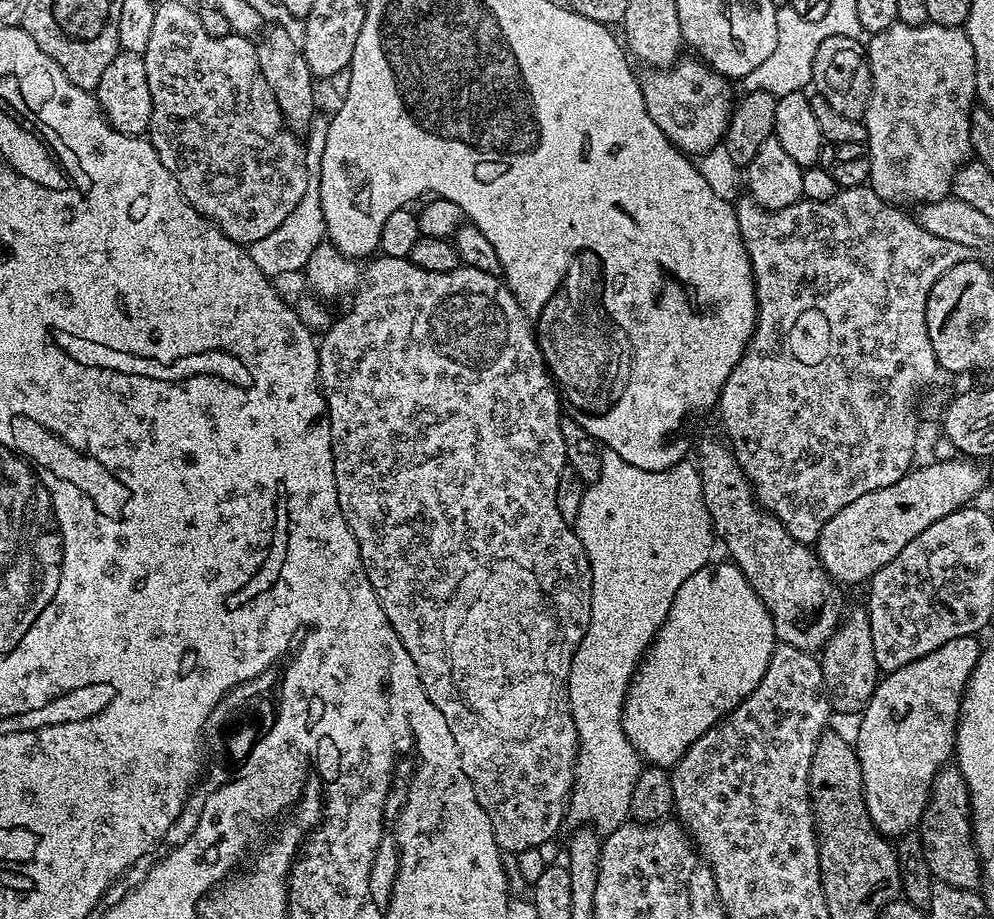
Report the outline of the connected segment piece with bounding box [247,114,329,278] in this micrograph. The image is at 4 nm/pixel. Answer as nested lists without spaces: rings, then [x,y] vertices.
[[[318,114],[313,120],[310,130],[303,141],[304,157],[306,158],[306,174],[308,175],[308,185],[306,194],[302,194],[302,202],[290,210],[286,217],[286,222],[278,226],[266,238],[258,238],[258,242],[247,245],[250,258],[254,258],[254,266],[262,270],[270,278],[276,276],[288,276],[291,272],[307,269],[310,254],[318,250],[320,244],[326,240],[326,218],[322,214],[322,190],[320,189],[320,175],[322,174],[322,150],[326,150],[326,134],[328,133],[329,117]]]

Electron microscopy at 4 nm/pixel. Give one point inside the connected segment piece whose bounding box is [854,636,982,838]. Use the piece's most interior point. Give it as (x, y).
(907, 733)

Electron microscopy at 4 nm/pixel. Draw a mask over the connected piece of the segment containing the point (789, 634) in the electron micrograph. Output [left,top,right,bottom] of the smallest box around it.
[694,436,846,654]

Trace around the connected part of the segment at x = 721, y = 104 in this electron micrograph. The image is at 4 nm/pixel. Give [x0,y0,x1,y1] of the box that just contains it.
[640,58,734,158]

